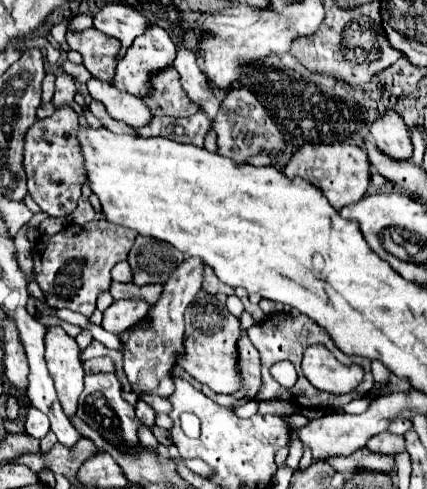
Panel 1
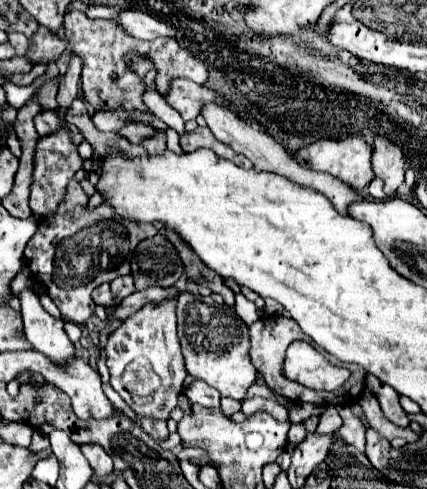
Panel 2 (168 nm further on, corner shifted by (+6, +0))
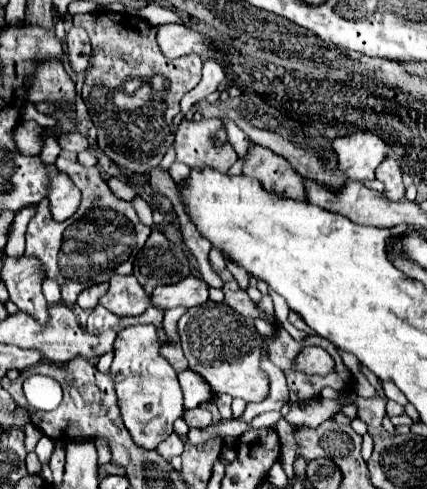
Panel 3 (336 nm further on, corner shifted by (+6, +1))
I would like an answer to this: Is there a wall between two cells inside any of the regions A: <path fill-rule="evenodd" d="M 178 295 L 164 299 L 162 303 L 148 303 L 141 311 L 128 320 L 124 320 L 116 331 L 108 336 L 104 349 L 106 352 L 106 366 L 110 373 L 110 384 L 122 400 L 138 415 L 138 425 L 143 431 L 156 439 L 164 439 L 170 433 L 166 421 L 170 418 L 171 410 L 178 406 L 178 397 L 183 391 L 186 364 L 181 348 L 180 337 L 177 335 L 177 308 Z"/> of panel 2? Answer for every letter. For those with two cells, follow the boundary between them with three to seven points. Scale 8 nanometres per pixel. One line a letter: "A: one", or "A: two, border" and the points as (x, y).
A: two, border (138, 416), (148, 415), (151, 418), (159, 418), (165, 421)

